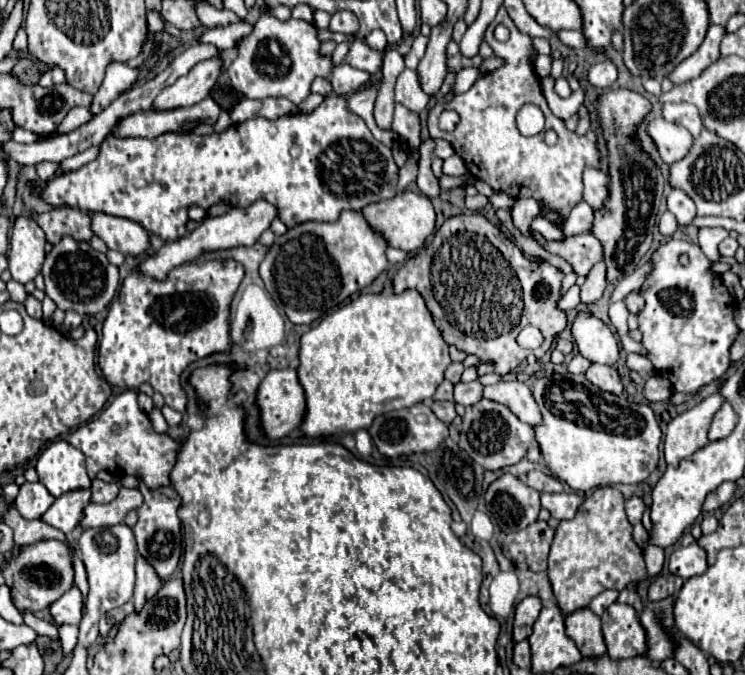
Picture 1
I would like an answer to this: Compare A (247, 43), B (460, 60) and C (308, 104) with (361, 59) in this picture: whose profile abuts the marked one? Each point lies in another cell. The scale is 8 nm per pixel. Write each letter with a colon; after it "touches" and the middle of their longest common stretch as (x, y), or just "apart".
A: touches (358, 68)
B: apart
C: apart

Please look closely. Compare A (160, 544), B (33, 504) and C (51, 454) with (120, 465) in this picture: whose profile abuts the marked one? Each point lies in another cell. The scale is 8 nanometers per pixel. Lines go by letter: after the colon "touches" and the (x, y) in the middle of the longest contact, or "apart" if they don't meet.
A: touches (154, 488)
B: apart
C: touches (81, 452)

